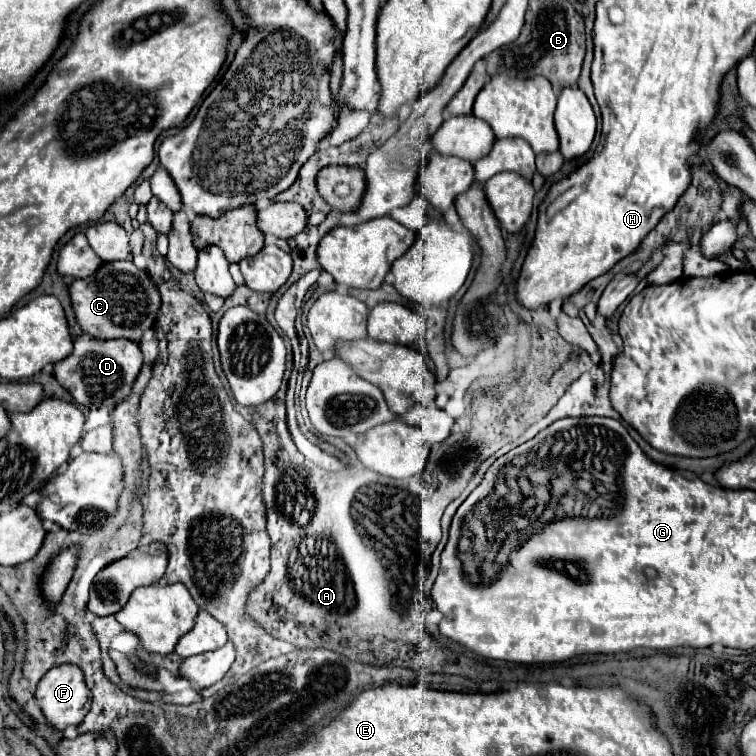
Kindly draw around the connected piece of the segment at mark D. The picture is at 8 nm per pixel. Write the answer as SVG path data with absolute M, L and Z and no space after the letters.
M82 334L74 340L74 352L62 362L54 364L56 380L72 394L72 398L86 408L114 408L126 400L132 392L134 380L142 370L144 354L138 344L116 338L116 340L98 340Z

